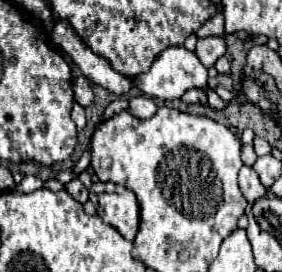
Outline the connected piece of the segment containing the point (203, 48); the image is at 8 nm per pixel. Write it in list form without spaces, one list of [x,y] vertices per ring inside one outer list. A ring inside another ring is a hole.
[[[216,36],[202,38],[202,40],[198,40],[194,52],[196,52],[198,60],[200,60],[206,68],[210,68],[210,66],[214,66],[214,62],[216,62],[220,56],[224,56],[224,52],[226,52],[224,38],[216,38]]]

